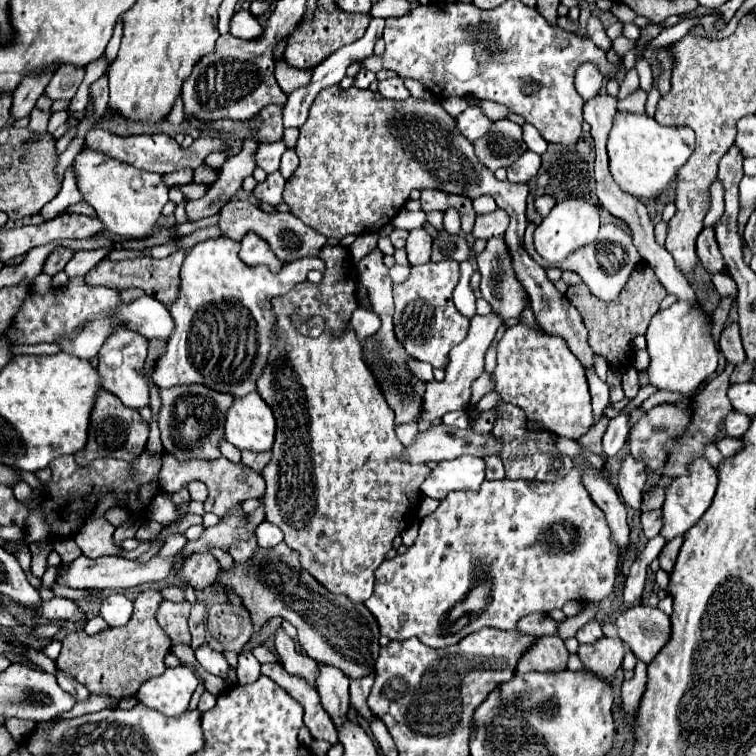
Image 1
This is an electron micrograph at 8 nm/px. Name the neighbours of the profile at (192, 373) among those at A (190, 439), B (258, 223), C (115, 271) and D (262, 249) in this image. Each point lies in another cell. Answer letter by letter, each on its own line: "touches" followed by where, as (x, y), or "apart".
A: touches (200, 384)
B: touches (300, 258)
C: touches (179, 278)
D: touches (257, 265)

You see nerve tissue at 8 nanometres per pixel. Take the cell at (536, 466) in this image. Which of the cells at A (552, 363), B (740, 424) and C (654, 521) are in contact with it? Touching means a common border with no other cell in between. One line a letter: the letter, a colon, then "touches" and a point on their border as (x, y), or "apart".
A: touches (516, 405)
B: apart
C: apart

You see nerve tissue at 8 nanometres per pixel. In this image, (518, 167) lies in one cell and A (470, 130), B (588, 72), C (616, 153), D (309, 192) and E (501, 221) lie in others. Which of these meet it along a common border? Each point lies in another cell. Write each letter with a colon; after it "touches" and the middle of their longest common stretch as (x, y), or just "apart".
A: apart
B: apart
C: apart
D: touches (515, 183)
E: apart

